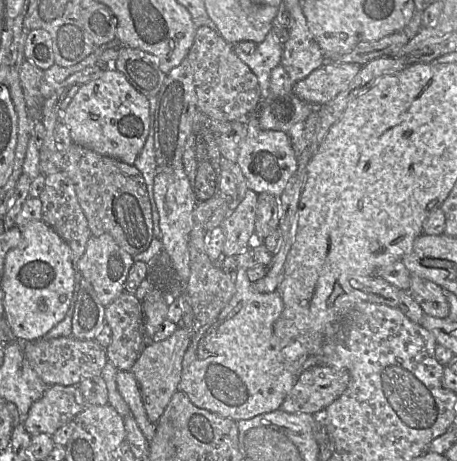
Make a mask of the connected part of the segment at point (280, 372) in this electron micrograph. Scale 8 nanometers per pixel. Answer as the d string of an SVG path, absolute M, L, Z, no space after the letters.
M239 268L234 281L235 294L219 316L205 325L198 325L196 321L196 331L193 331L183 357L179 389L189 396L195 406L237 422L280 409L299 376L306 369L323 364L320 363L320 357L301 357L294 362L284 358L273 329L284 310L279 290L271 293L258 292L249 280L245 268Z

